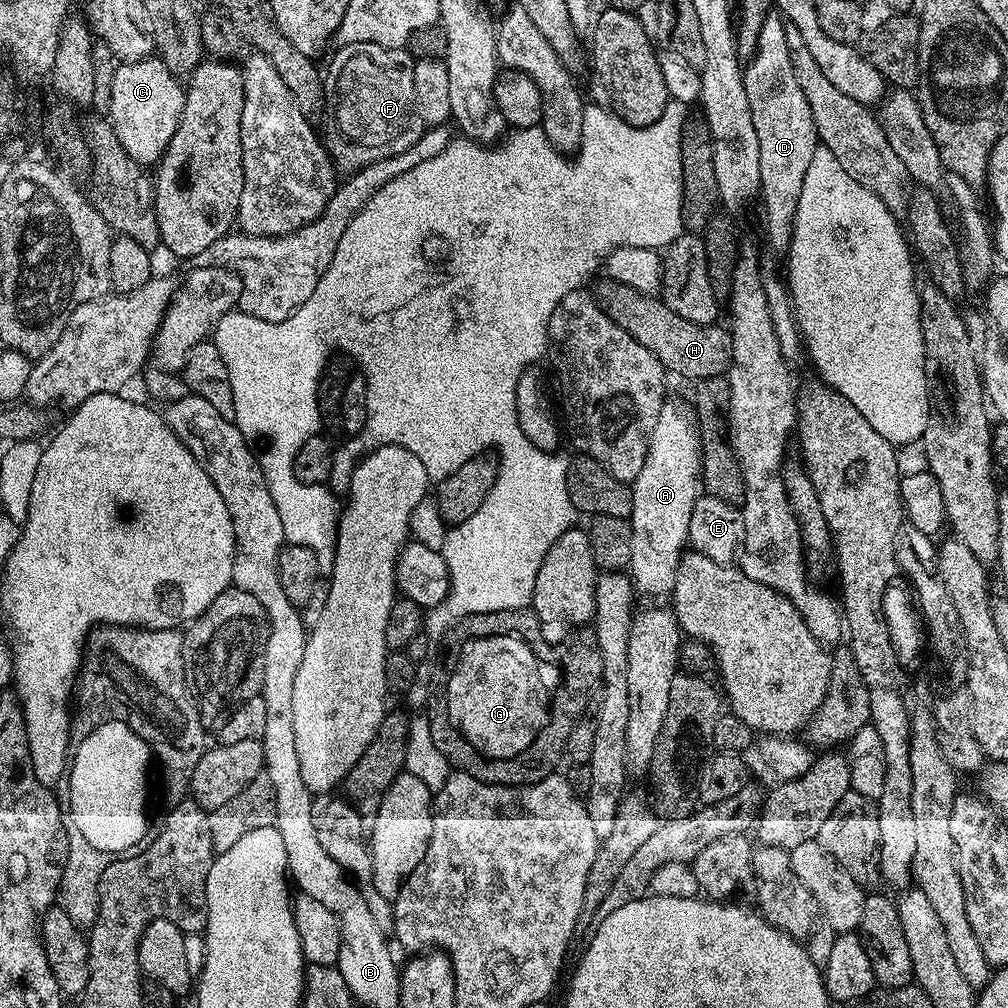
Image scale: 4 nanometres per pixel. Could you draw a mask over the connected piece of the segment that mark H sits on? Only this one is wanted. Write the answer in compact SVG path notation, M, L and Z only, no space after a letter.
M601 280L601 284L594 288L594 295L604 313L618 322L626 334L642 342L642 346L646 346L646 350L650 350L650 354L654 354L654 358L658 358L660 365L671 375L673 372L676 376L685 376L688 382L695 382L727 373L732 365L732 334L727 327L720 328L719 323L686 322L686 318L674 314L663 299L647 296L630 286L622 286L617 280Z

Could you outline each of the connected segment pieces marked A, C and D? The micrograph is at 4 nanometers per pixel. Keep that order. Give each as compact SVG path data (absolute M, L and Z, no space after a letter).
M665 399L658 414L658 426L654 426L654 434L650 434L646 462L642 462L642 471L630 487L632 533L627 571L641 597L667 597L676 581L680 557L688 544L690 514L702 488L700 434L696 417L685 401L683 404L680 400Z
M159 58L124 62L115 69L106 112L118 142L122 142L122 150L126 150L134 162L152 166L164 155L182 118L184 89L185 85Z
M769 14L762 22L762 30L758 34L758 46L754 58L747 61L743 69L744 85L746 86L746 99L750 101L750 118L754 118L754 134L758 134L758 174L760 175L759 203L764 203L764 228L768 231L768 244L774 251L780 254L787 253L788 243L792 240L792 227L794 226L794 214L798 210L798 198L802 196L802 178L806 176L806 169L810 166L810 158L814 158L814 150L818 147L816 139L816 127L814 126L814 114L810 114L810 105L806 103L806 94L802 94L802 86L798 86L798 78L794 74L794 62L790 62L790 50L786 47L785 21L779 15Z

